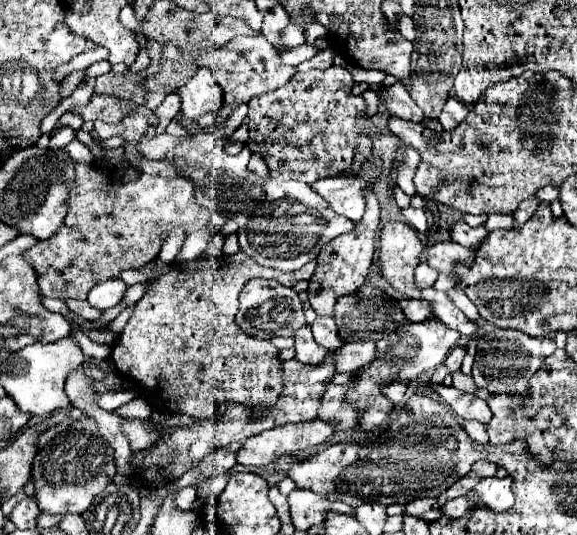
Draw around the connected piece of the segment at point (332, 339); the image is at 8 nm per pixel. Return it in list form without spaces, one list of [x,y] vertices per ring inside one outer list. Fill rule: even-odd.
[[[316,317],[314,323],[310,323],[314,339],[324,345],[326,349],[334,349],[342,345],[342,339],[336,333],[336,323],[332,317]]]

